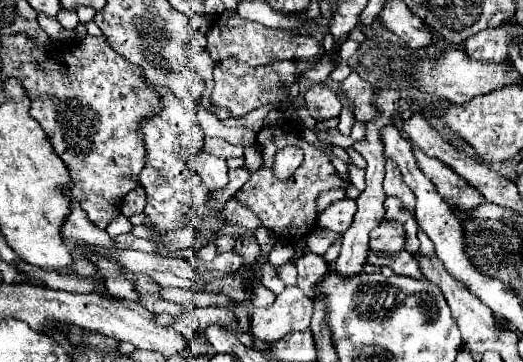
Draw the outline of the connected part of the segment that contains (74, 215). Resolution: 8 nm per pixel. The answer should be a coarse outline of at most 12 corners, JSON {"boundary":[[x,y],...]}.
{"boundary":[[71,197],[71,213],[61,235],[69,249],[87,245],[113,247],[103,229],[89,221],[79,201]]}

